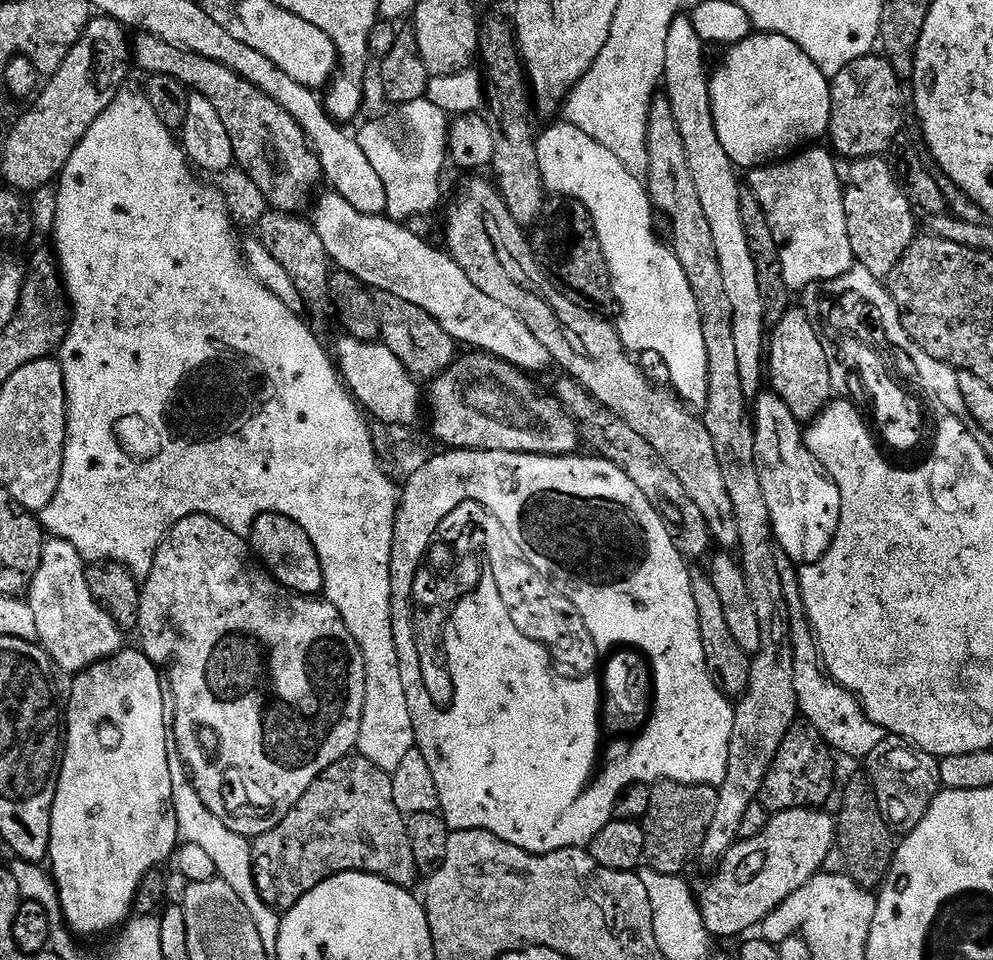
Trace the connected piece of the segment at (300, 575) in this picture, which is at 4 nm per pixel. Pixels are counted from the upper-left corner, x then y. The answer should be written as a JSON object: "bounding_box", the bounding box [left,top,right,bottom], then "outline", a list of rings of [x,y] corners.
{"bounding_box":[250,512,325,596],"outline":[[[261,512],[255,517],[256,533],[250,536],[259,559],[291,591],[306,596],[316,596],[324,591],[325,568],[320,559],[320,549],[312,540],[312,532],[301,521],[278,512]]]}

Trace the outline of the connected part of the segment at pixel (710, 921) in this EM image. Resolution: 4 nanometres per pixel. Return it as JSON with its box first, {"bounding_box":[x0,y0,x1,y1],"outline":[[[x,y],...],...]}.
{"bounding_box":[698,808,836,937],"outline":[[[820,808],[777,811],[756,836],[744,838],[730,852],[720,873],[698,896],[704,926],[713,937],[740,936],[763,924],[764,919],[790,894],[825,871],[824,863],[836,844],[836,820]]]}

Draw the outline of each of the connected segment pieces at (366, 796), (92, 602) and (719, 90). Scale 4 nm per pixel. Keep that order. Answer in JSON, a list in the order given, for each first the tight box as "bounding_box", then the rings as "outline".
[{"bounding_box":[255,754,414,901],"outline":[[[363,754],[345,756],[343,760],[327,768],[320,779],[313,782],[307,794],[285,811],[288,813],[281,818],[280,824],[269,827],[264,835],[259,837],[260,849],[259,846],[255,849],[255,861],[263,863],[260,864],[261,871],[266,874],[281,901],[298,901],[310,894],[314,886],[343,872],[370,872],[382,877],[391,874],[400,882],[404,882],[411,874],[412,868],[414,869],[411,844],[404,842],[401,843],[401,848],[396,848],[396,839],[399,836],[401,839],[402,836],[402,824],[396,819],[401,819],[402,813],[396,807],[392,776],[384,773],[376,762]]]},{"bounding_box":[30,539,125,674],"outline":[[[49,539],[44,546],[40,568],[30,585],[30,602],[38,614],[39,639],[51,652],[52,659],[68,674],[79,674],[85,668],[116,656],[125,647],[121,625],[101,603],[97,593],[96,596],[92,593],[92,584],[84,566],[84,556],[71,541]]]},{"bounding_box":[710,32,832,162],"outline":[[[764,32],[746,37],[741,44],[731,45],[727,52],[724,65],[717,70],[716,76],[714,72],[711,77],[710,90],[716,105],[717,129],[733,149],[736,147],[744,156],[772,162],[787,157],[801,146],[819,141],[816,140],[819,136],[829,135],[832,123],[832,84],[829,77],[828,80],[824,77],[825,69],[800,45],[774,32]]]}]

